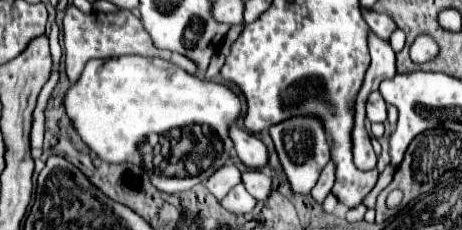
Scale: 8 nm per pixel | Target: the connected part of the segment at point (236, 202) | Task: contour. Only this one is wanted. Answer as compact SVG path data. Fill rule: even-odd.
M237 184L221 202L229 212L233 214L245 214L251 212L257 204L257 200L253 200L253 196L249 196L249 192L245 190L243 184Z

